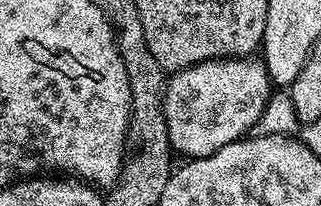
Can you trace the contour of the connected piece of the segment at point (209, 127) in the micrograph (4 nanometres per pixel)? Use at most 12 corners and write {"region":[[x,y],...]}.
{"region":[[257,57],[172,72],[170,148],[202,159],[248,136],[270,94]]}

